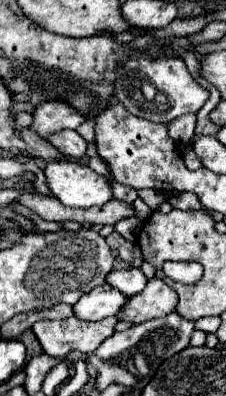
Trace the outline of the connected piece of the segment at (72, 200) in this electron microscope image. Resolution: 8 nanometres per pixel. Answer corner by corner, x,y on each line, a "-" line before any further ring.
76,160
48,162
46,180
56,198
70,208
92,208
112,200
110,180

